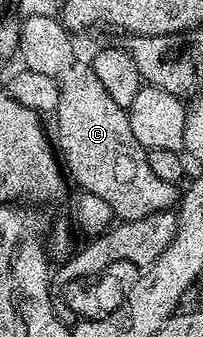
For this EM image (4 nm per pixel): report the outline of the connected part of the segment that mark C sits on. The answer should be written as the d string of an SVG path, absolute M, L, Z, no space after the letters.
M26 16L21 19L22 26L17 27L17 57L22 57L21 65L32 72L44 72L44 76L52 76L58 82L60 100L56 111L58 118L58 138L56 134L56 150L64 163L67 175L79 187L79 191L100 196L108 208L112 208L115 219L131 222L144 216L152 216L161 210L169 210L179 201L180 190L173 182L160 180L152 172L146 159L146 149L132 136L132 128L127 111L108 96L108 91L100 85L93 65L89 61L81 62L74 46L70 43L71 31L62 25L57 17Z

